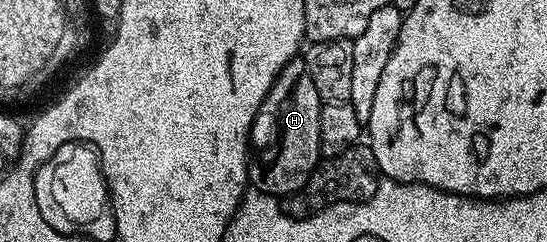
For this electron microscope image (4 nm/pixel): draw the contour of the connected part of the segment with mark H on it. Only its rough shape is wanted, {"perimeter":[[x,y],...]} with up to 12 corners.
{"perimeter":[[303,59],[251,128],[254,188],[286,199],[318,167],[321,111]]}

